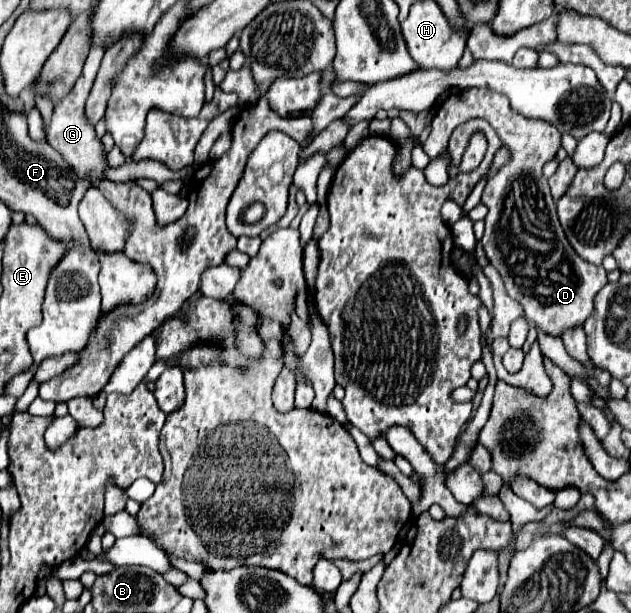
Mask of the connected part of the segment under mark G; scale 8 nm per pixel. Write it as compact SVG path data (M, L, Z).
M94 48L94 52L88 54L86 58L86 64L84 64L84 70L82 70L82 76L76 80L74 88L70 90L70 94L60 100L56 106L54 106L54 114L52 114L52 122L46 130L46 136L48 136L48 144L52 148L56 148L62 158L66 160L66 164L70 164L70 168L84 180L102 180L104 178L104 170L108 170L108 158L106 158L106 152L104 152L104 144L102 140L98 138L96 134L96 128L94 124L88 120L86 116L86 98L90 94L90 88L92 88L92 82L94 82L94 76L98 72L98 66L100 66L100 60L102 60L104 52L98 52L98 48Z

